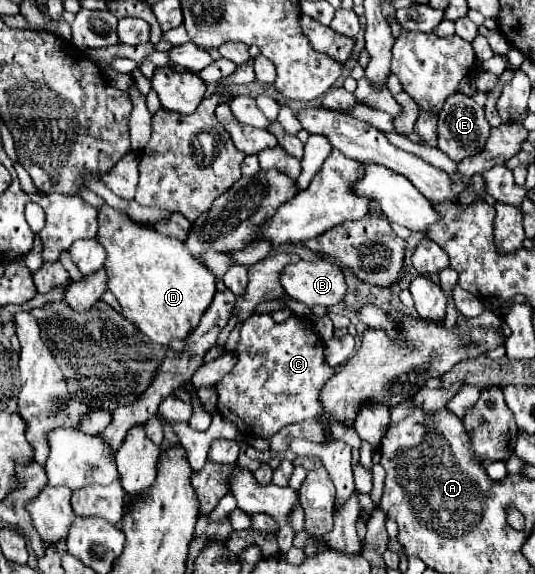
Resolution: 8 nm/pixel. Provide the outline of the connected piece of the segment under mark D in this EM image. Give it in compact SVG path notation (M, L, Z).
M107 204L99 210L97 240L107 250L107 260L105 260L105 268L109 272L107 286L119 300L123 308L123 316L129 322L137 324L137 328L149 340L159 342L165 348L169 348L173 340L185 340L197 328L201 314L205 314L205 310L209 308L209 302L213 300L215 276L189 254L189 250L183 246L181 240L167 238L149 226L133 222L129 216L125 216L119 210L113 210Z

